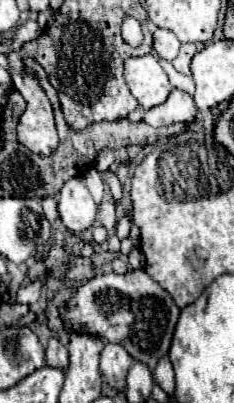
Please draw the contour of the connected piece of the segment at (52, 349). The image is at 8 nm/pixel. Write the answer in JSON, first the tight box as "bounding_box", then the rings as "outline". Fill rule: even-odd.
{"bounding_box":[47,337,69,371],"outline":[[[55,337],[49,339],[49,345],[47,345],[47,365],[49,367],[57,367],[61,371],[65,371],[69,367],[69,351]]]}

